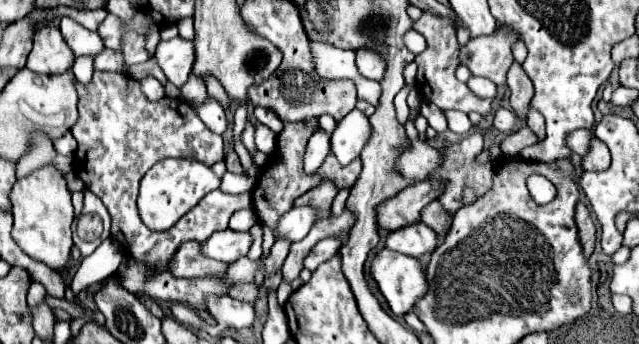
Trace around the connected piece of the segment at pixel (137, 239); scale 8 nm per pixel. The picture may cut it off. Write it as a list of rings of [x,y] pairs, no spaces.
[[[93,72],[93,78],[89,84],[81,84],[75,80],[75,88],[79,94],[79,122],[71,128],[71,134],[77,140],[77,150],[75,150],[75,168],[77,168],[77,176],[85,182],[85,190],[95,192],[95,196],[99,196],[99,200],[103,200],[105,208],[109,210],[111,218],[113,218],[113,226],[111,226],[111,238],[119,242],[119,246],[135,260],[151,264],[153,268],[163,268],[169,270],[167,264],[171,262],[171,256],[177,252],[181,242],[187,240],[197,240],[203,242],[207,240],[213,232],[225,230],[229,224],[229,218],[235,210],[252,209],[252,191],[242,194],[233,195],[223,193],[221,190],[210,192],[195,206],[195,212],[187,212],[179,224],[175,224],[173,228],[165,230],[165,232],[151,232],[139,218],[137,212],[137,192],[139,192],[139,182],[145,176],[145,172],[157,164],[163,158],[195,158],[199,162],[205,164],[215,164],[217,160],[223,160],[223,138],[213,134],[203,120],[199,120],[199,116],[195,116],[195,110],[191,104],[187,104],[185,100],[175,100],[175,98],[161,98],[159,102],[149,102],[141,88],[139,82],[133,80],[127,74],[121,72]]]

